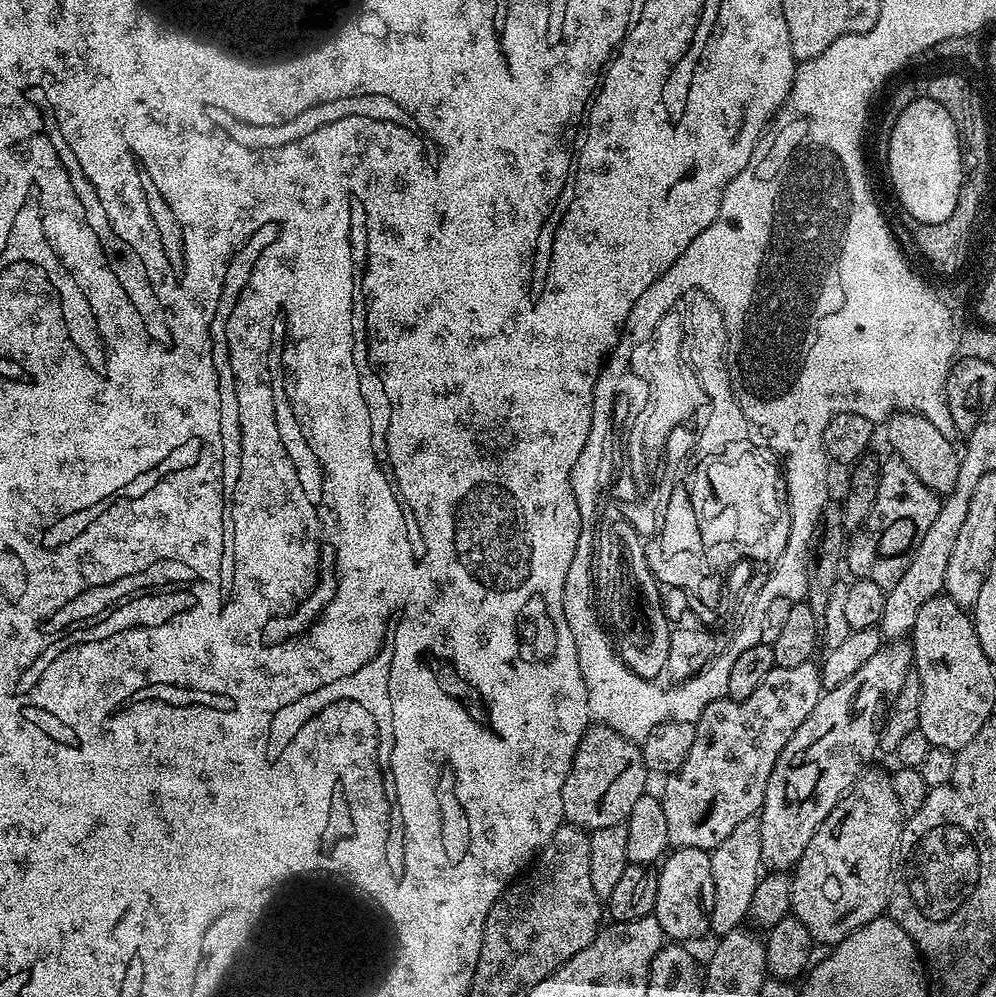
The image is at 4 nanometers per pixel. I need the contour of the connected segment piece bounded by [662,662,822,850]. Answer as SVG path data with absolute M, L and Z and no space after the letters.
M809 662L802 666L789 668L772 668L766 678L762 678L758 690L745 700L715 700L702 710L696 721L696 737L694 746L690 746L690 754L678 771L671 773L664 784L662 799L666 810L666 834L668 843L673 849L702 848L711 850L720 845L738 826L738 822L753 819L763 806L766 786L771 771L783 747L790 742L807 715L814 710L822 695L820 669Z

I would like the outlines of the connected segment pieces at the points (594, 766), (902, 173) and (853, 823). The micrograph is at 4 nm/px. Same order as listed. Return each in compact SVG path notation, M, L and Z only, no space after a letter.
M589 727L568 771L562 786L562 810L567 823L577 828L595 828L623 824L628 819L634 802L646 795L650 773L644 764L644 754L639 743L628 740L612 728Z
M912 104L912 108L900 116L900 124L896 124L896 136L892 136L892 176L895 177L896 188L900 188L904 204L908 204L908 208L912 208L920 220L938 222L954 213L960 184L965 178L961 149L962 137L956 132L954 118L945 114L937 104Z
M865 771L856 783L844 793L837 802L829 816L818 826L817 832L810 838L809 845L806 846L805 852L795 864L794 871L791 873L792 881L792 907L791 915L797 916L802 922L802 926L806 926L806 930L812 935L813 941L817 945L828 944L827 946L835 946L841 944L854 930L858 930L863 924L868 924L872 920L877 919L888 907L888 885L890 883L890 873L894 868L894 857L900 842L900 830L902 827L902 813L898 806L898 798L894 798L894 786L892 785L891 775L884 772Z

